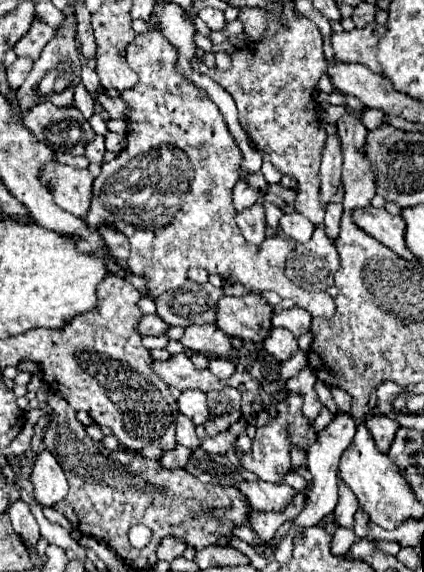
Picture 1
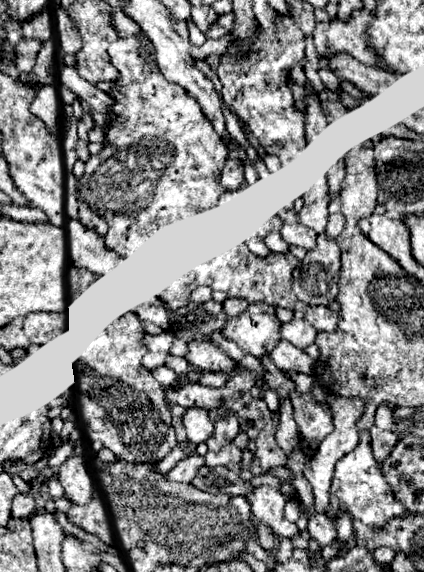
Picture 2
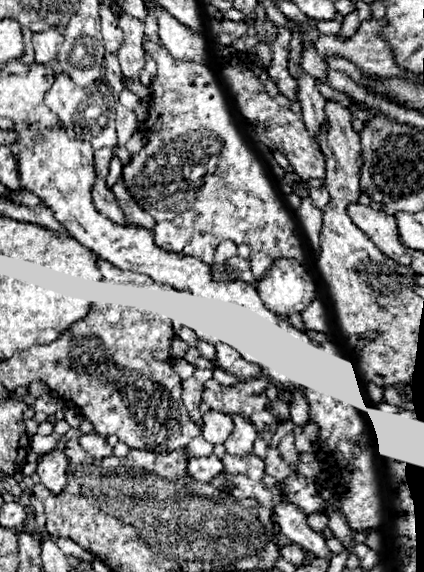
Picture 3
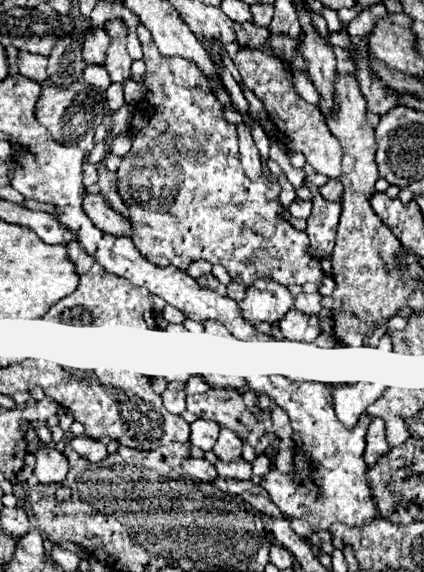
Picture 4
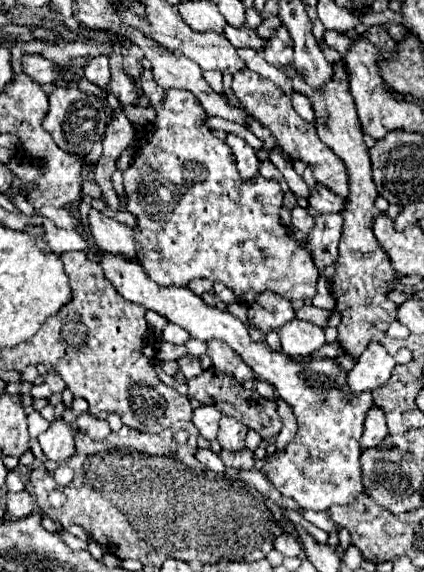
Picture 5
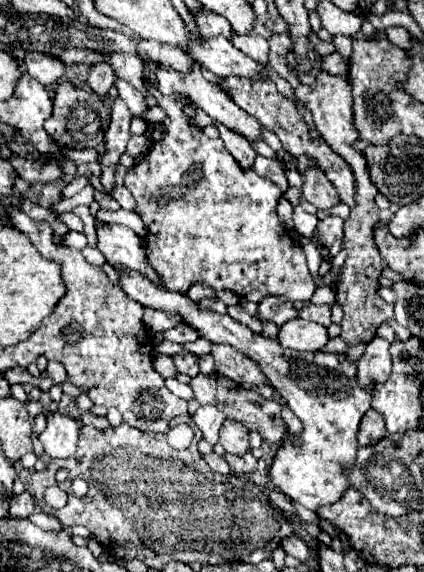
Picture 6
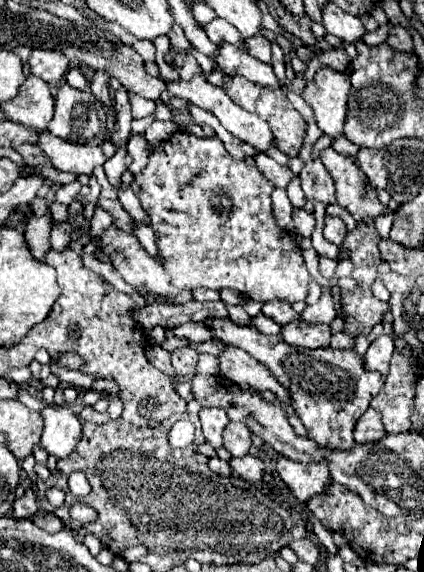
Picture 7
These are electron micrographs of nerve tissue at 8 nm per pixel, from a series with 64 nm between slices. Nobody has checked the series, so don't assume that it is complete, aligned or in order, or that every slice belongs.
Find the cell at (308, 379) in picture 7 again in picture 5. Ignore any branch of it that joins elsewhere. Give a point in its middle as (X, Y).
(320, 468)

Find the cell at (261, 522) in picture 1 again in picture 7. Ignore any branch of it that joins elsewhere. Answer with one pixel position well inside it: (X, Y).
(308, 550)

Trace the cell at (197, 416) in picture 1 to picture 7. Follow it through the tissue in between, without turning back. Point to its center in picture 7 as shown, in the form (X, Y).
(214, 420)

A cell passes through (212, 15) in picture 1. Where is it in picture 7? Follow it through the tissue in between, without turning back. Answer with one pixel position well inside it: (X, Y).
(259, 46)

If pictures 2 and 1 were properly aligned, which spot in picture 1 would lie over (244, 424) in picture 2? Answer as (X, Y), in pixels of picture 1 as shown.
(247, 416)

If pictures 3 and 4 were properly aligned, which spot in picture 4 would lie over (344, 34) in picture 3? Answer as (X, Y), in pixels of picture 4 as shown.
(360, 24)

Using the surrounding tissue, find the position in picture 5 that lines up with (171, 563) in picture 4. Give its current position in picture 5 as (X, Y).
(172, 552)

